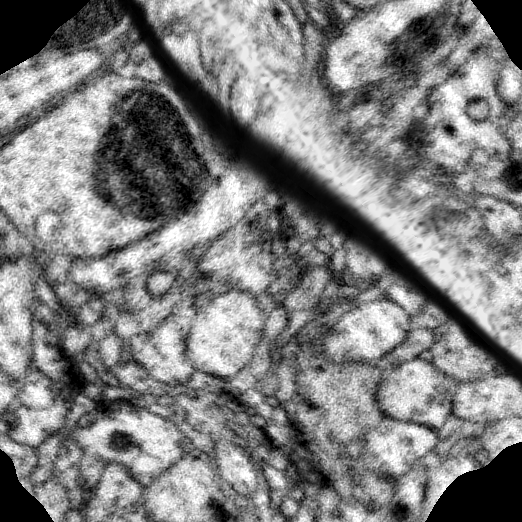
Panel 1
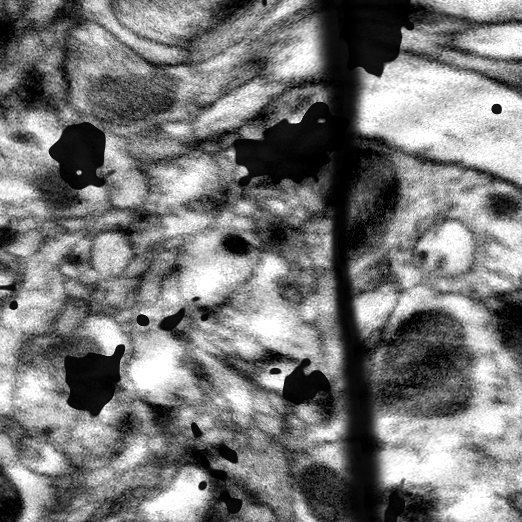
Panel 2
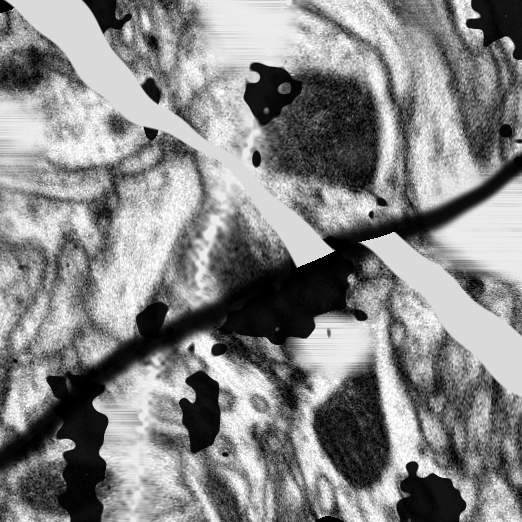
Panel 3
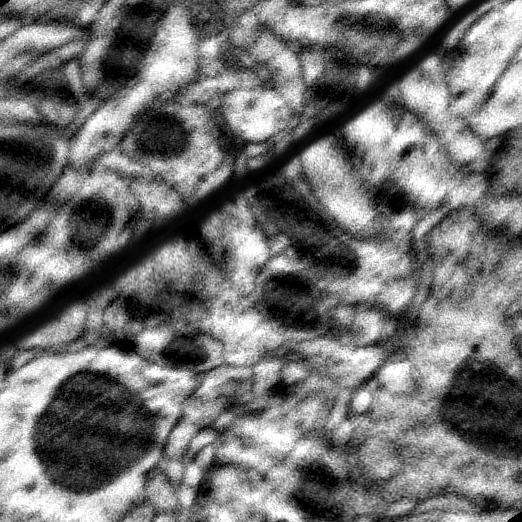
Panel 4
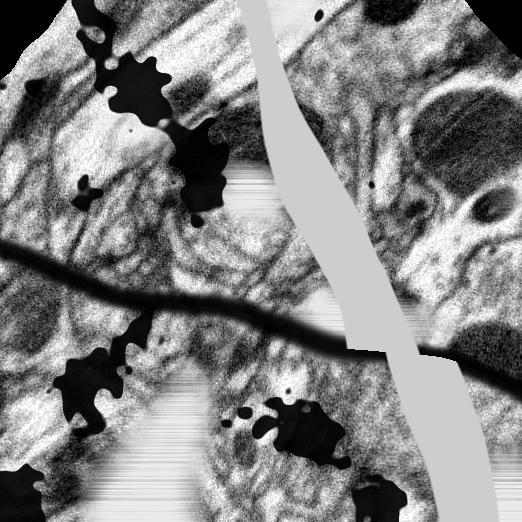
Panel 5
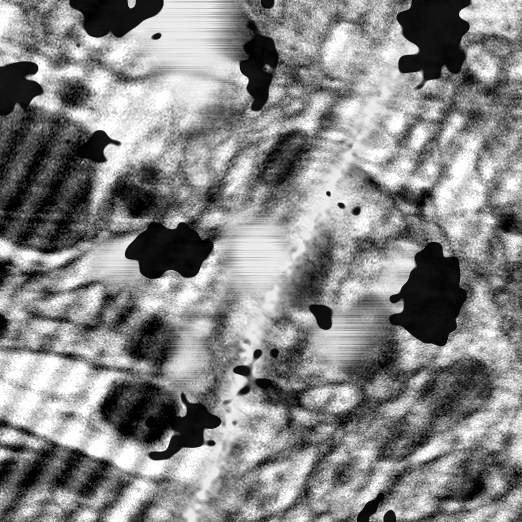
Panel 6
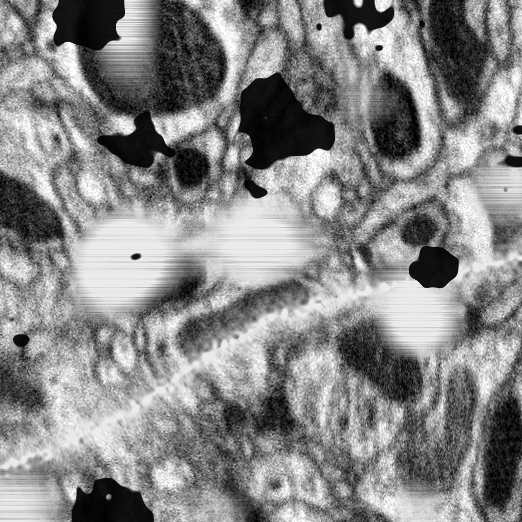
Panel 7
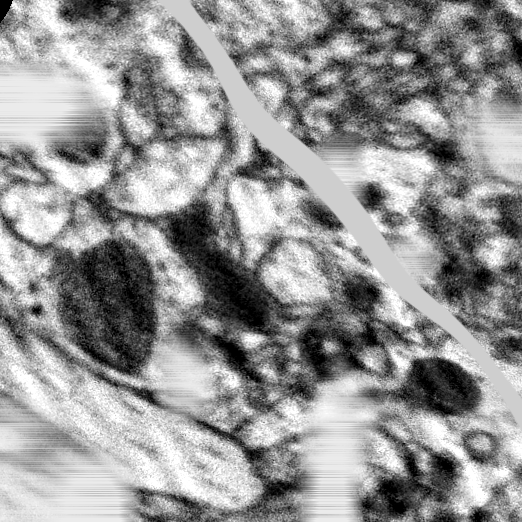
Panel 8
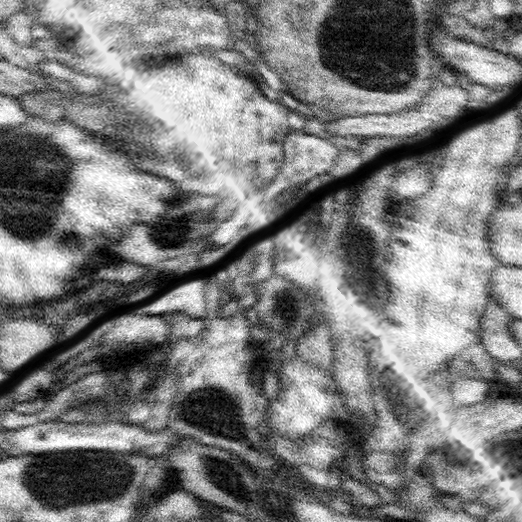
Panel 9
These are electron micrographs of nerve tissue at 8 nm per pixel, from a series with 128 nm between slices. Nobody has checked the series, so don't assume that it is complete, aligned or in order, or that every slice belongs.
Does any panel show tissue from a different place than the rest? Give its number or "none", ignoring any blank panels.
1

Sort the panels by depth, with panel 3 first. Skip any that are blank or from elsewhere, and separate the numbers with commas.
3, 8, 2, 5, 6, 7, 4, 9

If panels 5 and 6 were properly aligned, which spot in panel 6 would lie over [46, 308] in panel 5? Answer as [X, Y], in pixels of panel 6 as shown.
[431, 383]

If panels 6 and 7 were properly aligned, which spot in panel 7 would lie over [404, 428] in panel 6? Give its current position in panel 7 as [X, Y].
[447, 390]

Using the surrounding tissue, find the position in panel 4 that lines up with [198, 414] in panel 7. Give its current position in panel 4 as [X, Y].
[426, 248]

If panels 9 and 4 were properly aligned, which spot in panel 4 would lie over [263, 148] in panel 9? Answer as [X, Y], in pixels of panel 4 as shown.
[301, 376]

